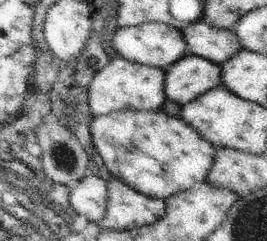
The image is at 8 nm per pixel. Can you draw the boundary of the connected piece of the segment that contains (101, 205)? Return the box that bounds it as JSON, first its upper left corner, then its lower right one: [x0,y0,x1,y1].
[69,174,108,223]

